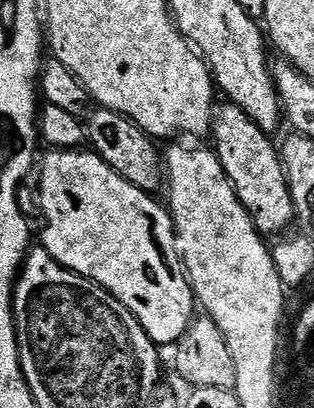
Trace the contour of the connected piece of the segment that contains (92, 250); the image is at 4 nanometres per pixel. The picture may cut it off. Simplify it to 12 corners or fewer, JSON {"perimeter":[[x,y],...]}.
{"perimeter":[[93,150],[40,163],[41,246],[155,345],[195,318],[167,208]]}

